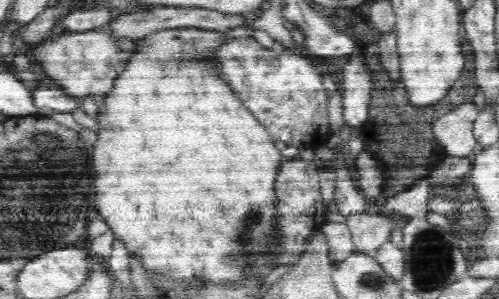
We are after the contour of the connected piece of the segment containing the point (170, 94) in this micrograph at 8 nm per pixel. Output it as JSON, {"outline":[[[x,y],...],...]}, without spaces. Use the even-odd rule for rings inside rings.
{"outline":[[[191,25],[177,29],[161,29],[149,35],[142,35],[141,39],[135,41],[135,49],[125,69],[117,75],[111,91],[103,99],[103,105],[107,107],[101,107],[97,113],[99,131],[97,131],[97,141],[93,143],[93,157],[95,157],[93,167],[97,171],[97,179],[95,179],[97,187],[94,187],[94,191],[97,191],[99,213],[107,217],[107,223],[111,225],[114,235],[121,237],[129,249],[139,251],[139,257],[143,259],[147,269],[157,269],[157,265],[161,265],[163,269],[177,273],[177,277],[213,277],[213,281],[229,281],[229,277],[237,277],[237,273],[245,273],[245,269],[249,269],[249,265],[253,265],[253,261],[257,261],[257,257],[261,255],[257,253],[257,249],[265,245],[265,229],[269,229],[269,213],[273,213],[273,179],[284,160],[281,152],[271,141],[272,137],[267,133],[267,129],[243,105],[239,95],[231,89],[231,85],[217,69],[215,53],[227,41],[235,41],[235,39],[225,35],[225,32]]]}

